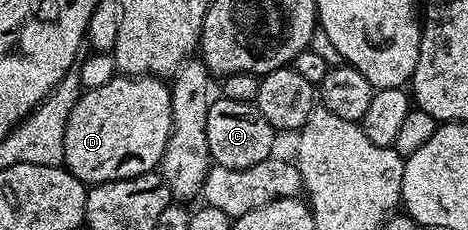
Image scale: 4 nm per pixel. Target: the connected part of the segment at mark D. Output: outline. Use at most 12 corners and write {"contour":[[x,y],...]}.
{"contour":[[113,77],[76,98],[63,166],[91,186],[150,174],[171,87]]}

